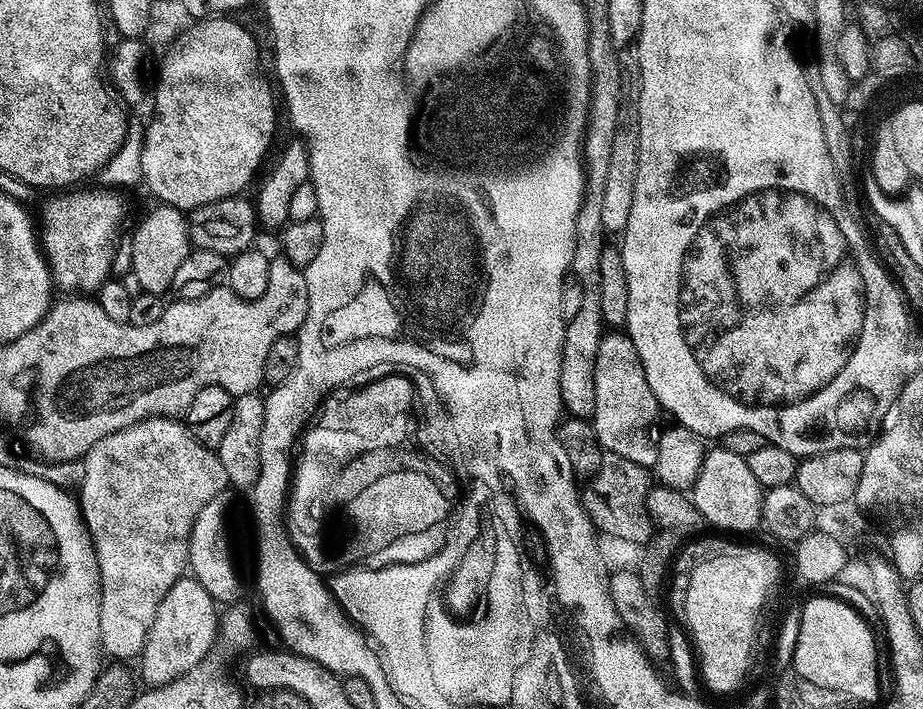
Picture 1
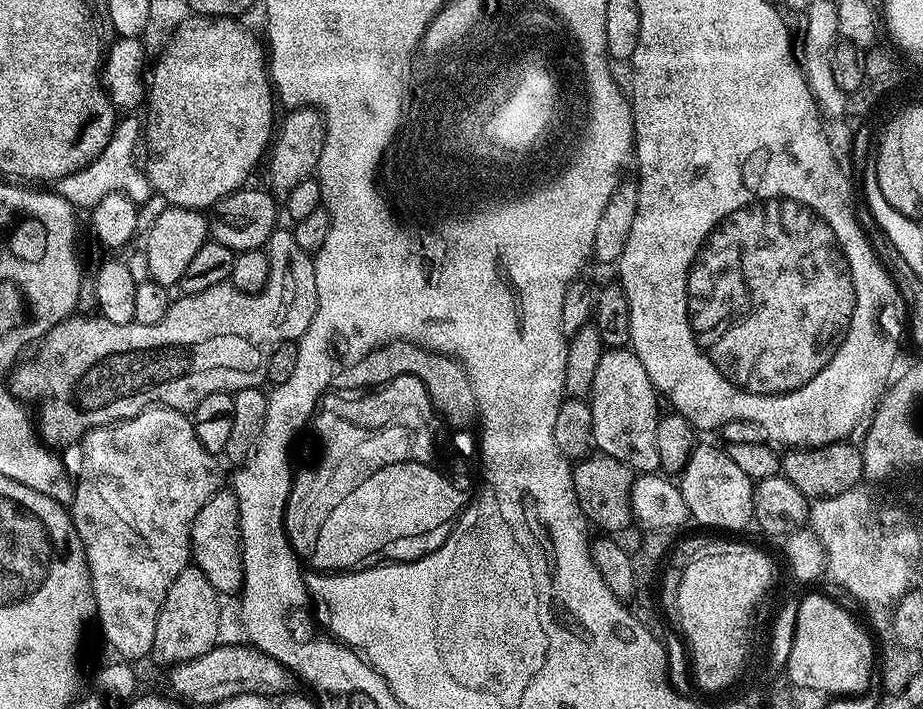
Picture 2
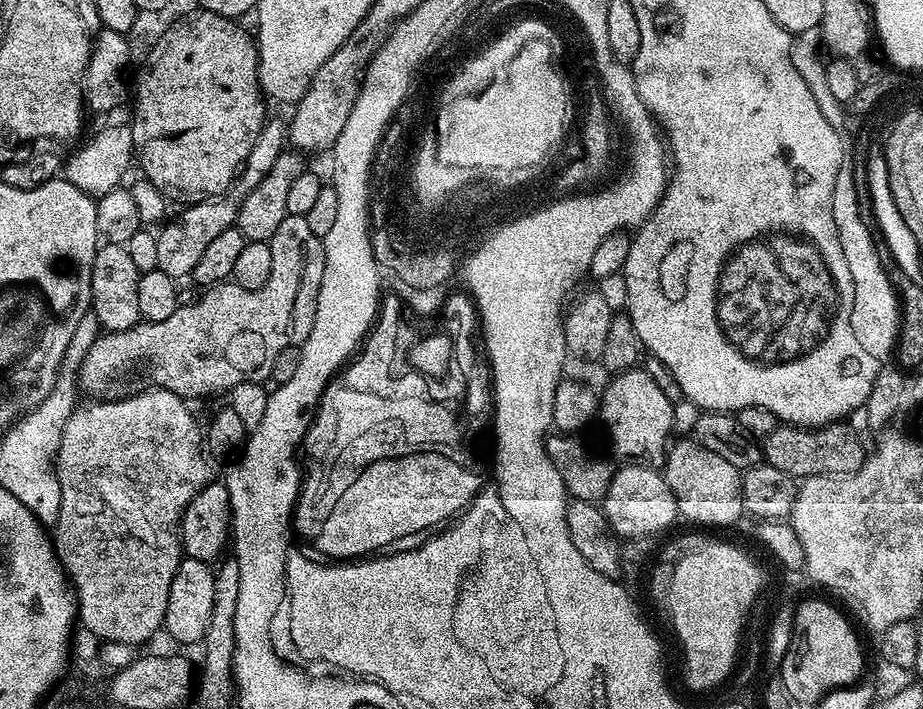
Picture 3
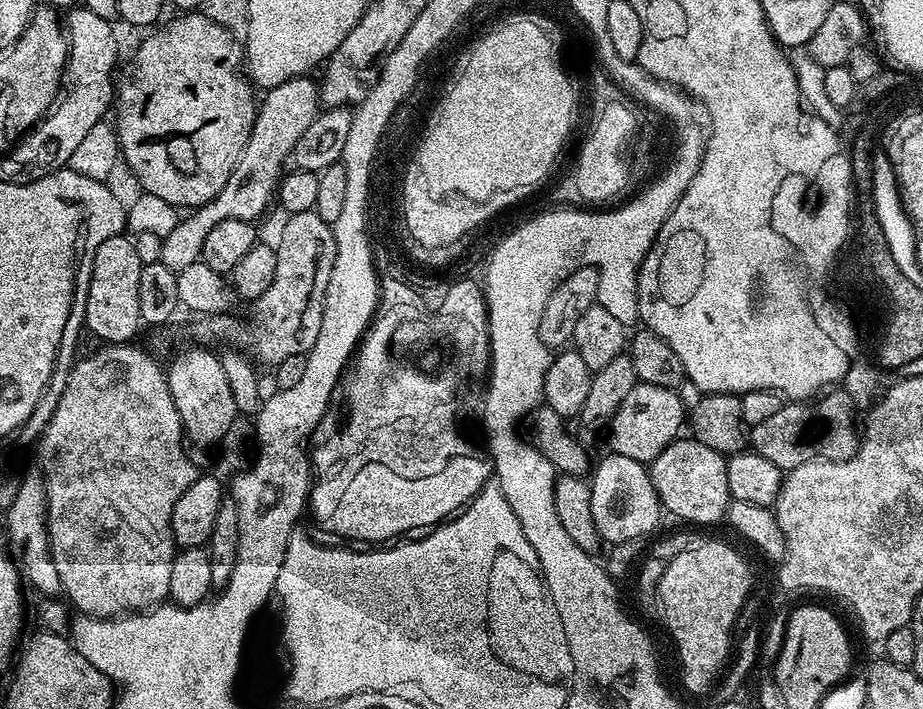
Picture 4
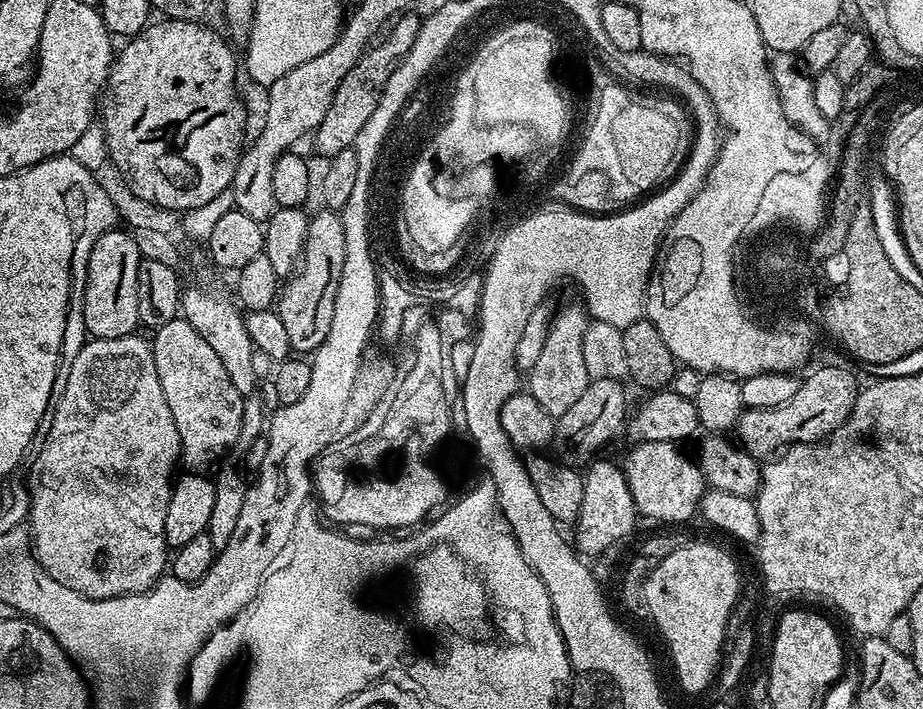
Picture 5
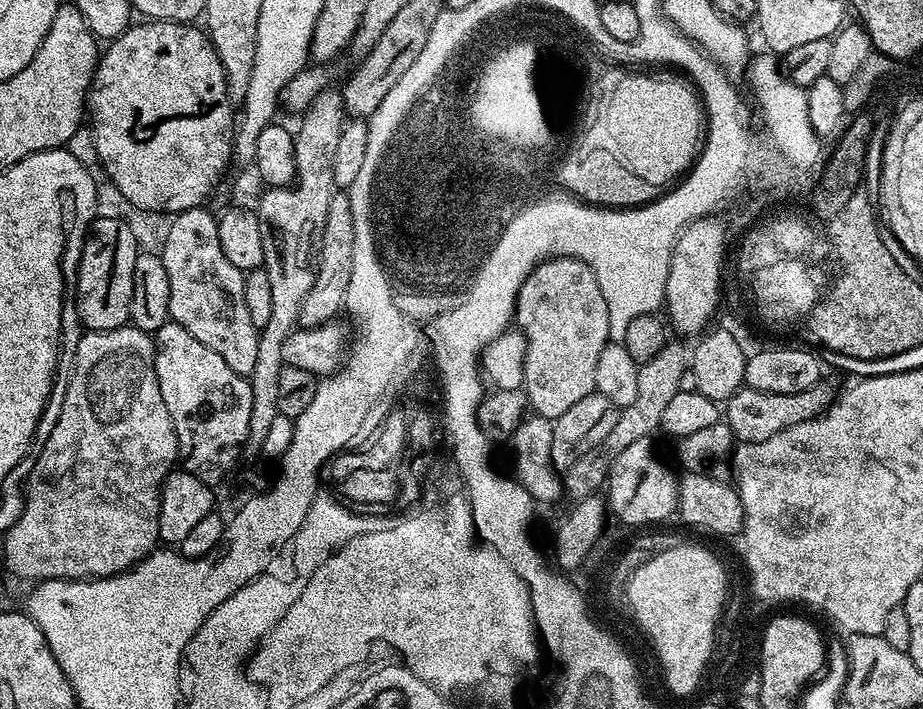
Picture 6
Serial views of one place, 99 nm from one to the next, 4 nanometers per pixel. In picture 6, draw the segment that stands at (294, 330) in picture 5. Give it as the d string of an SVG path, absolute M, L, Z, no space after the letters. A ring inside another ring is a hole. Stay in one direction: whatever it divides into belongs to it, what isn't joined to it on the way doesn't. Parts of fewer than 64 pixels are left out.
M347 191L332 193L330 210L326 214L324 237L320 243L320 263L316 266L314 286L302 302L299 327L320 327L328 321L335 321L344 308L346 290L350 286L350 268L354 263L354 210L350 210L350 198Z

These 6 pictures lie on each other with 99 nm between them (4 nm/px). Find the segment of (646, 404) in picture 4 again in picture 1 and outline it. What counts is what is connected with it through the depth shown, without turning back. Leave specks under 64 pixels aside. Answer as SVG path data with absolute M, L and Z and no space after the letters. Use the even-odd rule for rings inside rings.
M609 331L598 346L598 362L594 362L594 398L596 405L590 423L596 430L601 448L622 458L630 458L630 462L638 462L638 466L643 468L655 469L656 446L652 423L656 420L658 405L654 398L654 390L650 390L650 382L646 382L646 370L638 358L638 350L634 350L634 342L623 331Z

